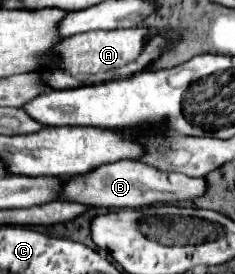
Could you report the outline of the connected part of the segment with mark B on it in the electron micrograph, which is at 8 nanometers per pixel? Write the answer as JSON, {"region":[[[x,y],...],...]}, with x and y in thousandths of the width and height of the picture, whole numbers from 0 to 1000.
{"region":[[[485,591],[443,599],[357,642],[315,642],[272,679],[272,723],[306,737],[349,737],[383,752],[451,752],[451,759],[613,759],[655,745],[774,737],[826,730],[877,708],[877,650],[809,650],[757,628],[664,620],[613,591]]]}

